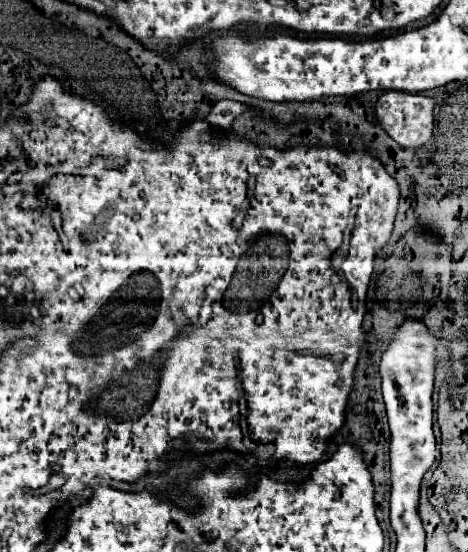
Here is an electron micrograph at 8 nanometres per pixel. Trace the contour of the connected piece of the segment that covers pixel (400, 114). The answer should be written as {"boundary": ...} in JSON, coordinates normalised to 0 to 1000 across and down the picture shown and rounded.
{"boundary":[[[825,165],[808,187],[803,187],[803,212],[821,237],[859,266],[897,266],[923,248],[923,230],[927,230],[927,197],[932,181],[906,172],[885,172],[885,168],[859,168],[859,165]]]}

